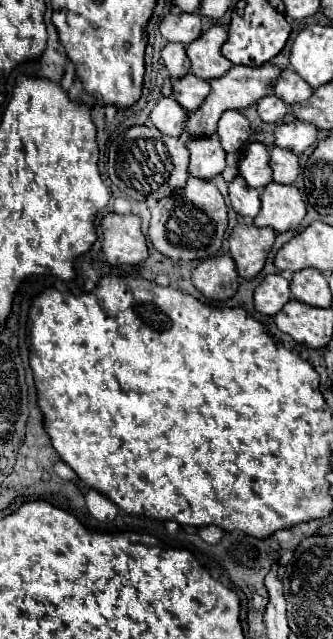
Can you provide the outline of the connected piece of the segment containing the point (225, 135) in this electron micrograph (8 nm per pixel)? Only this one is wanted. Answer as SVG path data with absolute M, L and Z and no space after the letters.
M226 111L218 121L218 137L226 153L242 153L250 137L250 125L238 111Z

